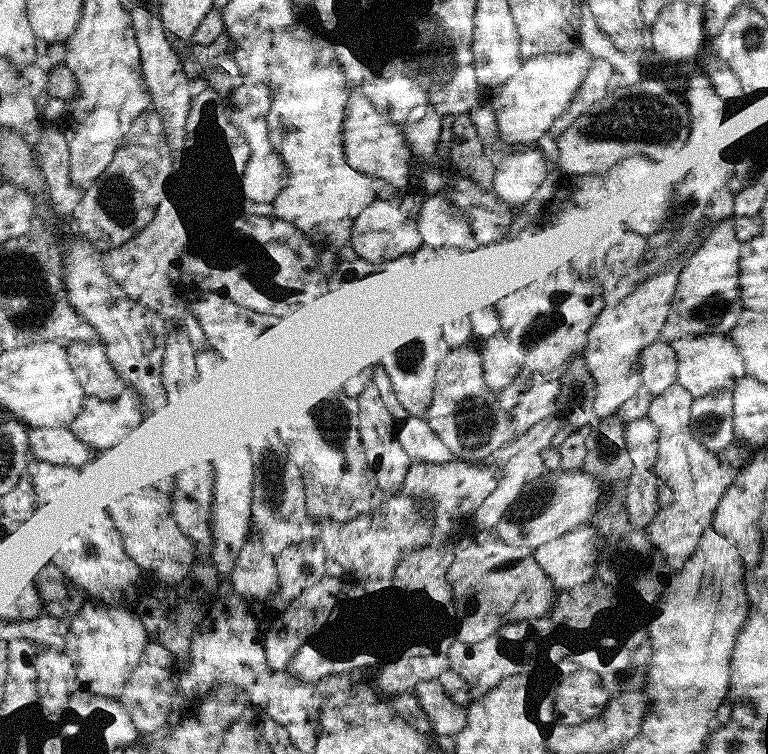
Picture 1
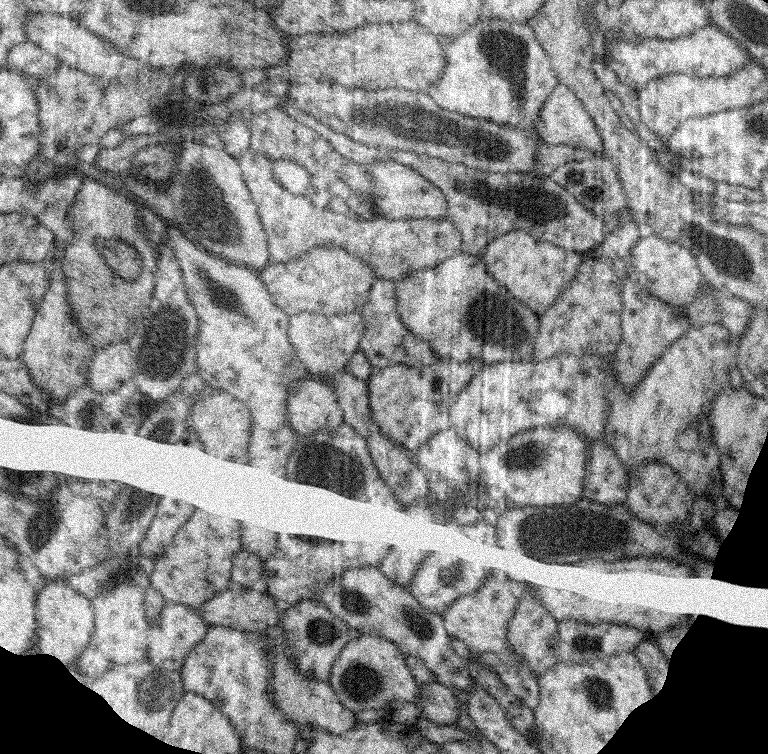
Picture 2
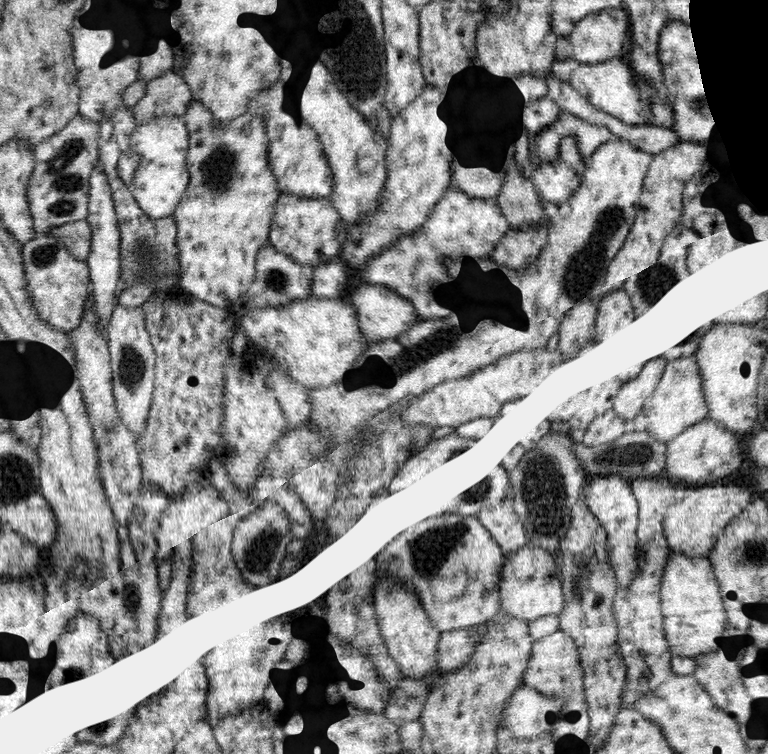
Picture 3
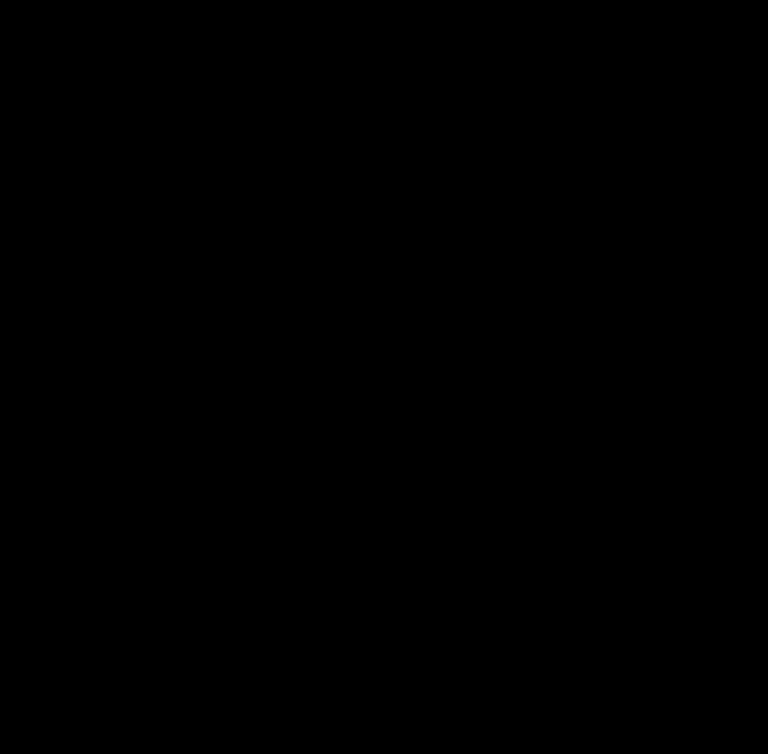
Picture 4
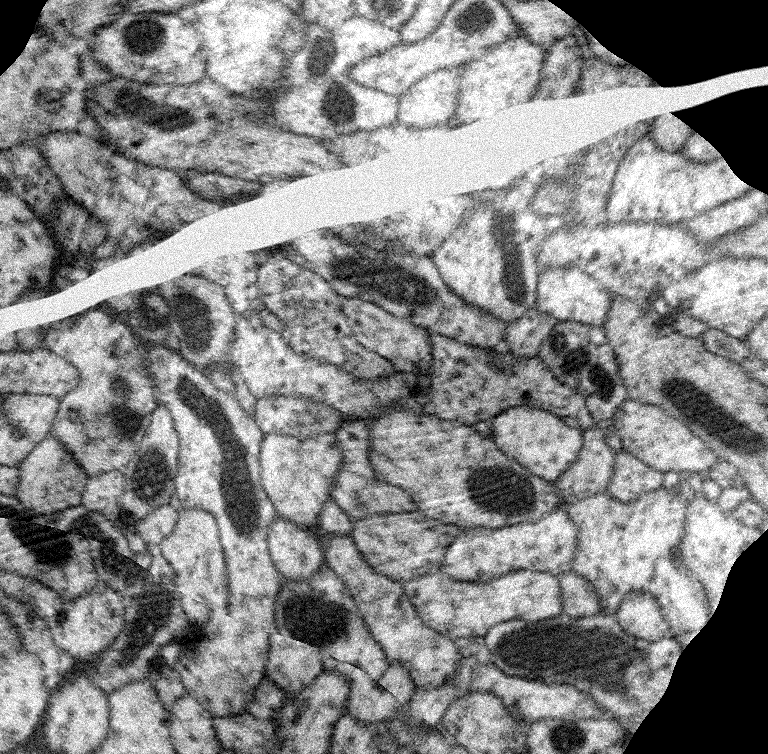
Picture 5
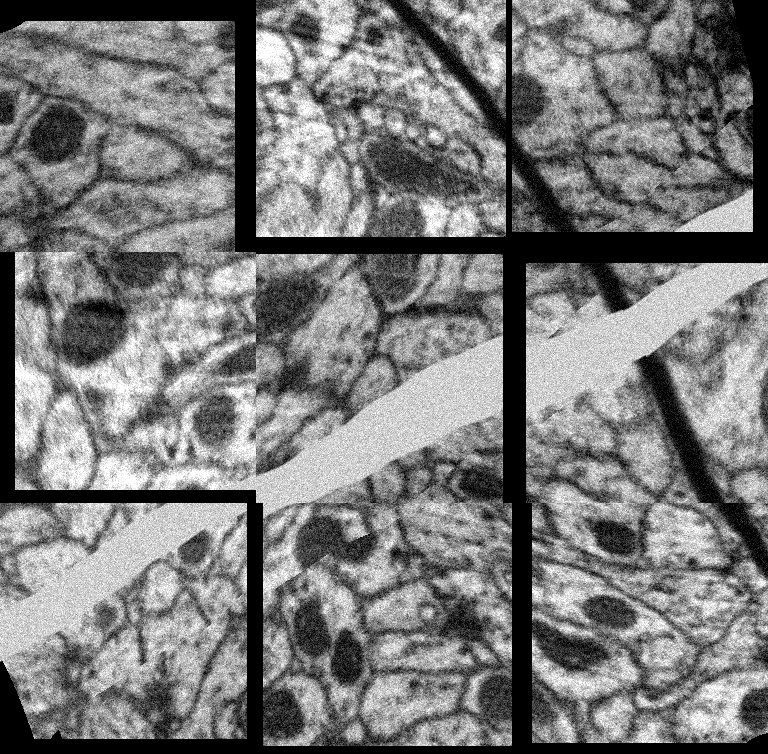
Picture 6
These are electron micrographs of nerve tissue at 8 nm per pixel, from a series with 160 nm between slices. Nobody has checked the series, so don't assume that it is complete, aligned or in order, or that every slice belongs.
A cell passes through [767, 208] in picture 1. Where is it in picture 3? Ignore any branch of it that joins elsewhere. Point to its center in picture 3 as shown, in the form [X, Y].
[716, 248]

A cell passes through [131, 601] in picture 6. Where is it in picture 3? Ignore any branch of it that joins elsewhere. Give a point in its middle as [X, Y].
[632, 398]

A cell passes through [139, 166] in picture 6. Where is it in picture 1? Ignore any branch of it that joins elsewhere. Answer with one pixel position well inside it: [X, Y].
[625, 714]

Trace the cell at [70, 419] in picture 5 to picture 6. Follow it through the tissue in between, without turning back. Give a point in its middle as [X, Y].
[292, 225]

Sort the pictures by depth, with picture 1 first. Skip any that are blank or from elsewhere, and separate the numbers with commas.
1, 3, 5, 2, 6

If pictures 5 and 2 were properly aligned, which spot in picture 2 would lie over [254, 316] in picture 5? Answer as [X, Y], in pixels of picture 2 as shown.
[257, 177]

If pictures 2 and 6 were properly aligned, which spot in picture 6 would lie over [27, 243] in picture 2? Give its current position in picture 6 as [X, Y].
[227, 168]

